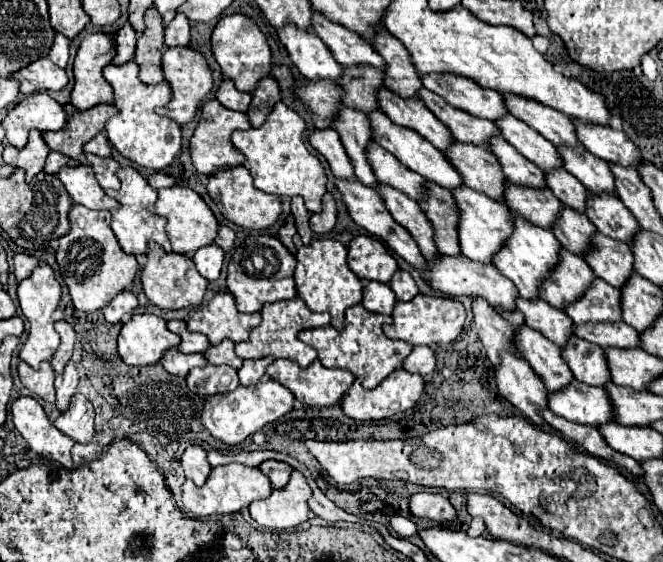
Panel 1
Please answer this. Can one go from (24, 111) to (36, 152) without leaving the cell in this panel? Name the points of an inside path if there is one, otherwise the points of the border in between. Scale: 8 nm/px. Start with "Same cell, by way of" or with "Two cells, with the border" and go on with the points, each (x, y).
Two cells, with the border (5, 143), (12, 145), (16, 149), (23, 149), (28, 142), (29, 130), (38, 129), (38, 131), (42, 132)

